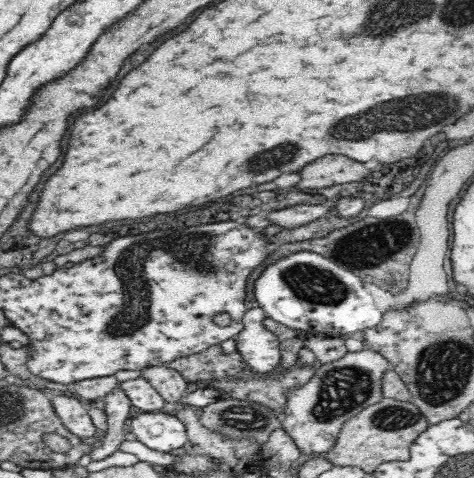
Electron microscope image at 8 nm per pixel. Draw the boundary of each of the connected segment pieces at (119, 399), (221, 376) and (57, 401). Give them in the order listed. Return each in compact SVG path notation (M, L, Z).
M120 384L102 398L102 403L107 415L107 432L104 433L106 437L102 440L103 445L98 447L95 453L89 454L93 462L105 461L117 451L118 445L124 441L124 420L134 414L132 400Z
M264 317L263 327L274 333L279 342L280 366L272 372L266 374L256 374L248 367L242 353L238 348L232 352L225 352L221 343L215 344L199 353L189 354L176 358L166 364L167 367L178 370L187 383L198 385L207 383L210 389L218 390L222 399L248 400L249 402L259 403L269 408L274 414L282 416L286 406L286 391L289 388L296 388L306 382L315 374L315 368L311 364L301 362L298 352L303 347L303 341L298 339L296 329L292 329L276 320Z
M55 396L52 397L52 408L64 427L75 436L86 439L99 434L88 415L87 406L79 399Z

